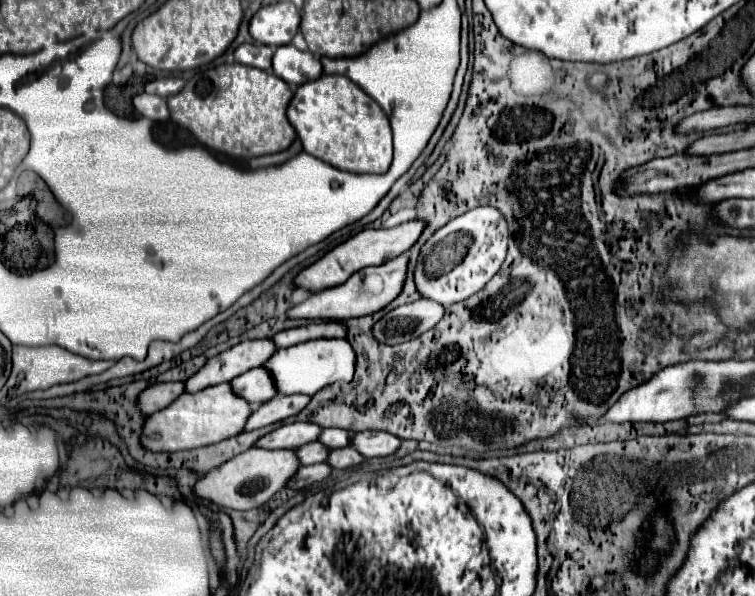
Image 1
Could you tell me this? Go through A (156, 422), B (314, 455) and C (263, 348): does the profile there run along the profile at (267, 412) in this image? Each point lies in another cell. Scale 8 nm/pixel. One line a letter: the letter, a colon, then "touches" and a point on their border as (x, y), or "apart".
A: touches (247, 420)
B: apart
C: apart

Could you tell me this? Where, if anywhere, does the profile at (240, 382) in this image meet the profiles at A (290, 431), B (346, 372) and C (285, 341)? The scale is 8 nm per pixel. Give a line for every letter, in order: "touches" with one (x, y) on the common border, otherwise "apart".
A: apart
B: touches (271, 378)
C: apart

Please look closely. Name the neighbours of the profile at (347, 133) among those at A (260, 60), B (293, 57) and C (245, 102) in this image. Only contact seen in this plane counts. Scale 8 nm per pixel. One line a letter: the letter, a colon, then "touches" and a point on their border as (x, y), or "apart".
A: apart
B: touches (308, 80)
C: touches (287, 117)

